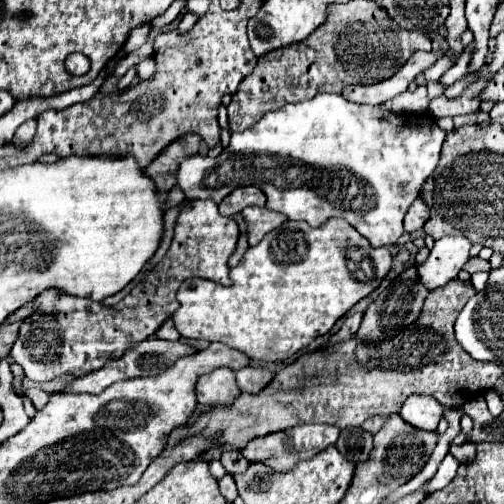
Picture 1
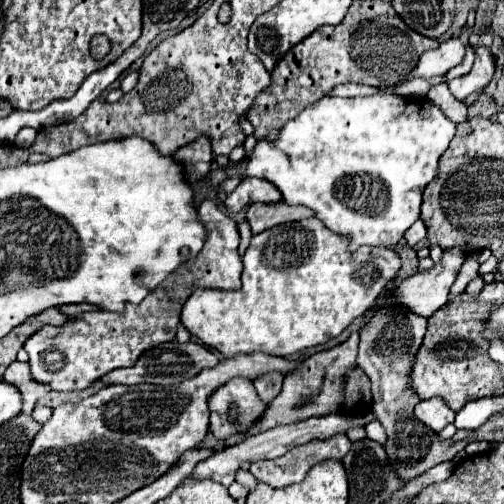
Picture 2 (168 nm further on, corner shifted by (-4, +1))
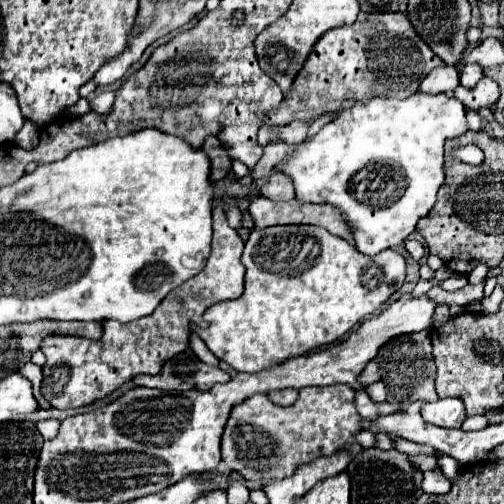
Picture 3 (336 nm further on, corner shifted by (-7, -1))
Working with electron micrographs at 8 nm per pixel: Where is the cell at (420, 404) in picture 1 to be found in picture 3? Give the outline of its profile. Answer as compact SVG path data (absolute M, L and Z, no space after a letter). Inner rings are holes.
M444 398L430 402L422 408L422 418L428 424L442 426L442 428L460 428L466 420L464 402L458 398Z

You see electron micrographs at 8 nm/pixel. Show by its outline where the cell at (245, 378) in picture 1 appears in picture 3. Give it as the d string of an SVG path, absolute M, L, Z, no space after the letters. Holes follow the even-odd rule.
M276 390L276 392L270 392L268 398L270 398L274 404L290 406L292 402L298 400L298 390Z

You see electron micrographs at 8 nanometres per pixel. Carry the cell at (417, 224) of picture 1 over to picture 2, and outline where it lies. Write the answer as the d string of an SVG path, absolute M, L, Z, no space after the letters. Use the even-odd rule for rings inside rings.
M421 218L405 232L405 240L407 240L407 244L409 246L415 246L419 240L423 240L425 238L425 222L421 222Z

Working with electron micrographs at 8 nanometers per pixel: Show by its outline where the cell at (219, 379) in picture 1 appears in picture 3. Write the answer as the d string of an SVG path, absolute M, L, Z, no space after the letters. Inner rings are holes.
M332 384L324 388L308 386L300 390L298 402L288 408L272 404L266 394L254 394L232 408L222 436L222 460L244 480L264 486L268 480L292 476L296 468L310 464L314 458L336 452L348 452L354 458L364 450L354 440L362 430L362 418L356 412L354 394L354 388L348 384Z

